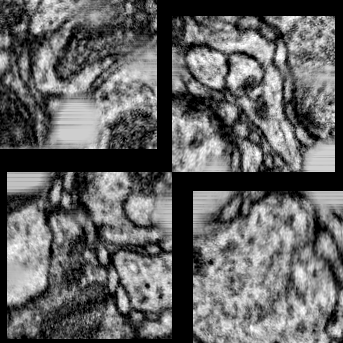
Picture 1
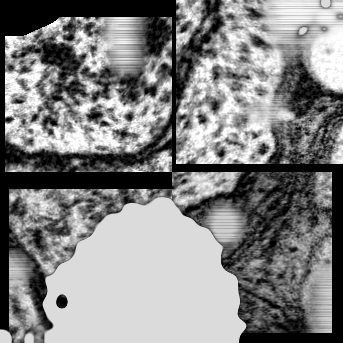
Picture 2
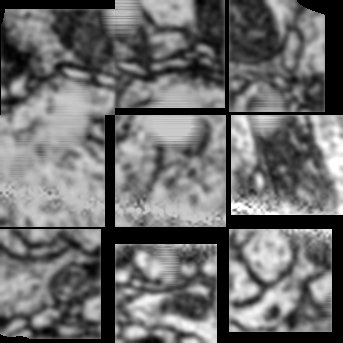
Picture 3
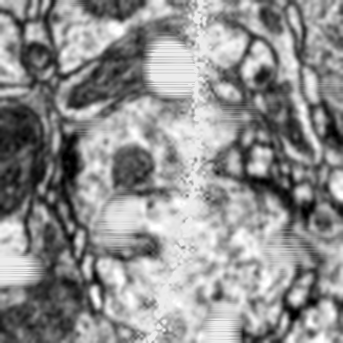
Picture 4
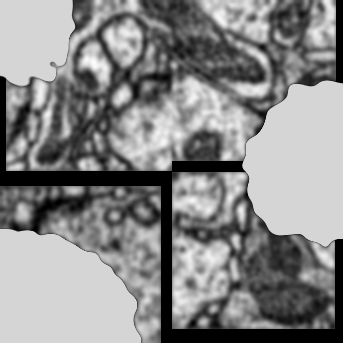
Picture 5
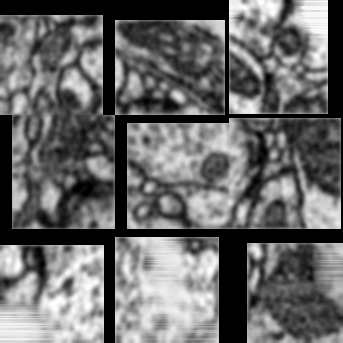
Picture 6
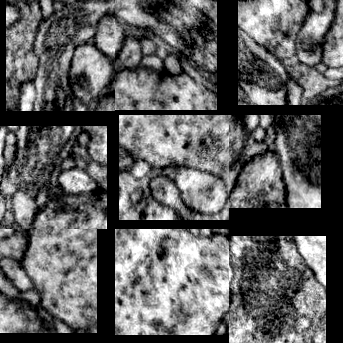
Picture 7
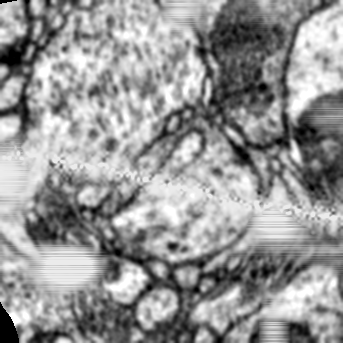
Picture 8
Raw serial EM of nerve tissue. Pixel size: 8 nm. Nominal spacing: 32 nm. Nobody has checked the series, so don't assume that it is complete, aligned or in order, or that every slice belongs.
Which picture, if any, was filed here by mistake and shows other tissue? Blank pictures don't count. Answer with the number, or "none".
2

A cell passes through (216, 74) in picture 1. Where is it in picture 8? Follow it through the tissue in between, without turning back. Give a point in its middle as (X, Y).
(154, 310)

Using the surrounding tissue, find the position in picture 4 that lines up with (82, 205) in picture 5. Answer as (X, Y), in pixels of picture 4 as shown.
(249, 185)

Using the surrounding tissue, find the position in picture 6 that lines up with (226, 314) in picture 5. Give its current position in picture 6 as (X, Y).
(212, 338)

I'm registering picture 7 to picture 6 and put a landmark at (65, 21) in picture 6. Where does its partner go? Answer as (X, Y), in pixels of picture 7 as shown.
(77, 0)

